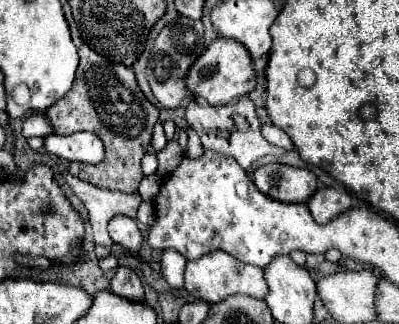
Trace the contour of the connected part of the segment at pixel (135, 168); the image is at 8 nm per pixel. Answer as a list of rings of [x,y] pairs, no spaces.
[[[77,25],[71,27],[71,35],[73,41],[81,41],[81,61],[77,67],[77,77],[73,81],[71,91],[41,115],[45,115],[45,119],[49,121],[53,133],[67,135],[75,131],[91,131],[99,139],[103,139],[105,159],[97,165],[73,161],[69,165],[69,173],[73,177],[79,177],[109,191],[113,189],[121,193],[137,193],[139,183],[143,179],[141,149],[145,153],[151,143],[151,133],[153,125],[159,119],[159,111],[145,99],[129,67],[107,61],[105,57],[97,55],[89,45],[83,43]]]

